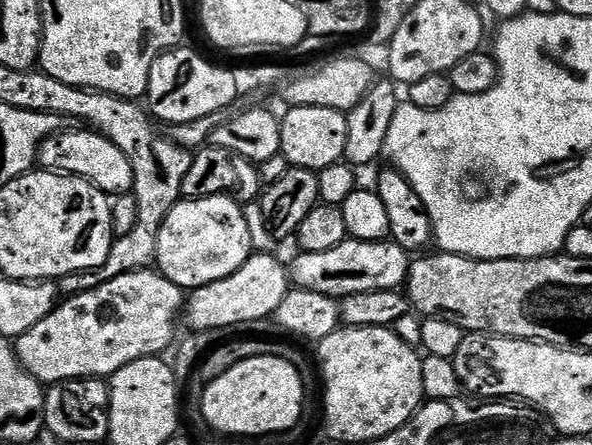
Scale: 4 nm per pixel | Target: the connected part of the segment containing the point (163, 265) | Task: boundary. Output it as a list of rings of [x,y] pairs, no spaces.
[[[231,195],[221,197],[206,197],[205,199],[181,199],[169,211],[165,223],[159,232],[157,239],[157,262],[158,272],[165,274],[173,283],[177,283],[184,291],[200,289],[214,281],[225,279],[233,275],[233,271],[240,269],[252,255],[251,238],[253,236],[253,225],[247,222],[243,214],[244,206]]]

